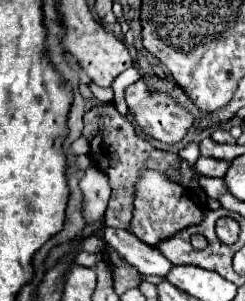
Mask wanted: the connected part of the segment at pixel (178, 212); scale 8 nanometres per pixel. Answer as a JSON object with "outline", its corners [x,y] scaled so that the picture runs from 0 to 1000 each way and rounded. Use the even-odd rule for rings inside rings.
{"outline":[[[580,571],[571,605],[555,611],[547,724],[522,771],[539,771],[588,811],[645,824],[653,804],[669,804],[678,791],[702,791],[735,764],[816,744],[841,704],[849,704],[841,684],[824,684],[816,698],[816,684],[792,671],[784,631],[743,625],[735,611],[694,611],[694,598],[678,598],[669,585],[645,585],[637,571]]]}

